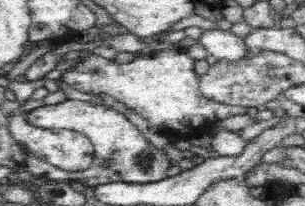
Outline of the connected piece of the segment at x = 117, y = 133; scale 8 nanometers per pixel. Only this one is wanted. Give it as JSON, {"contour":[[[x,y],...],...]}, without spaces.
{"contour":[[[66,99],[57,104],[39,106],[28,113],[30,123],[49,130],[62,132],[71,130],[86,135],[95,148],[95,159],[85,171],[65,171],[50,163],[45,163],[35,156],[27,154],[26,171],[36,178],[47,181],[79,182],[89,189],[105,183],[157,183],[167,179],[167,169],[173,164],[163,150],[155,148],[139,129],[130,123],[125,116],[108,107],[93,105],[79,100]]]}

